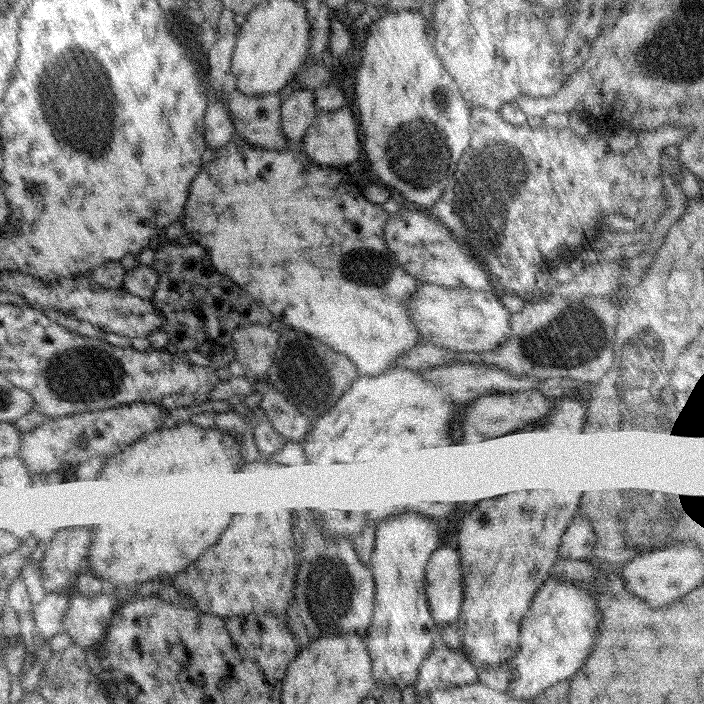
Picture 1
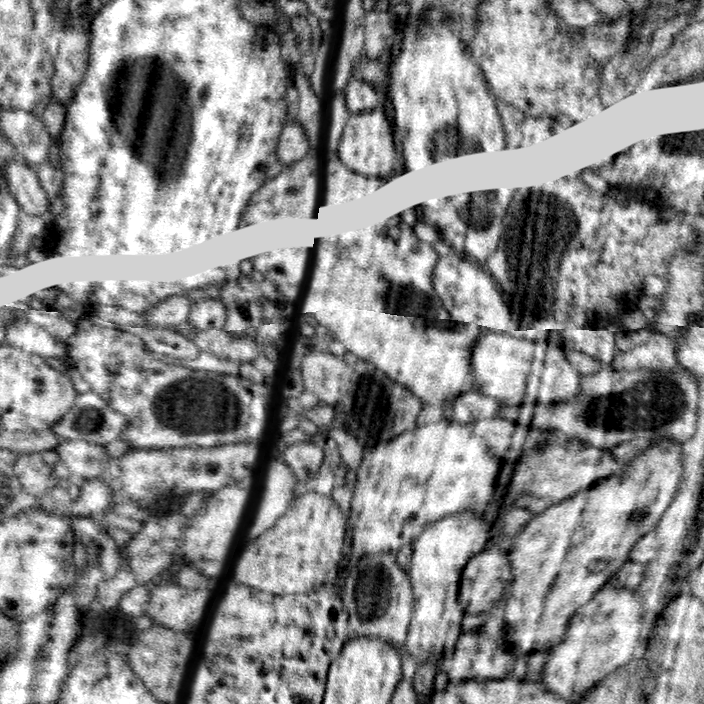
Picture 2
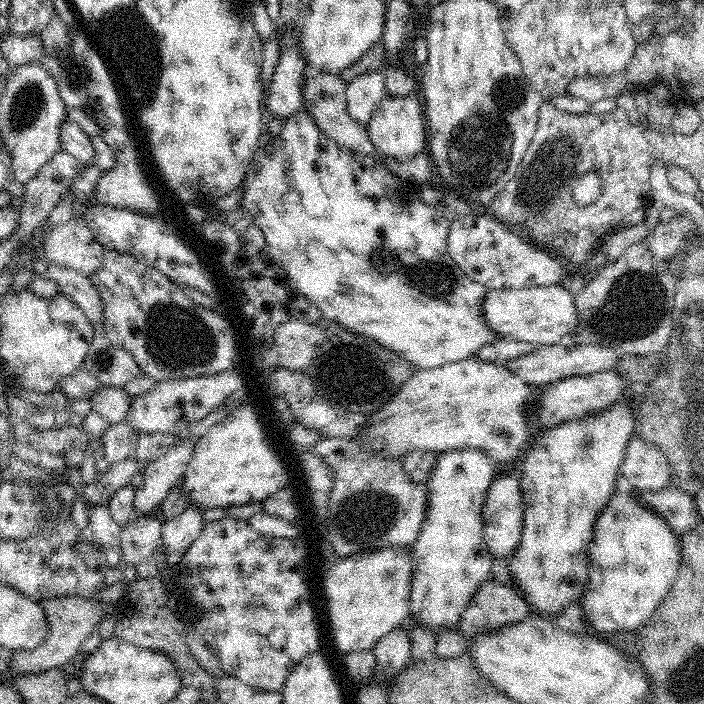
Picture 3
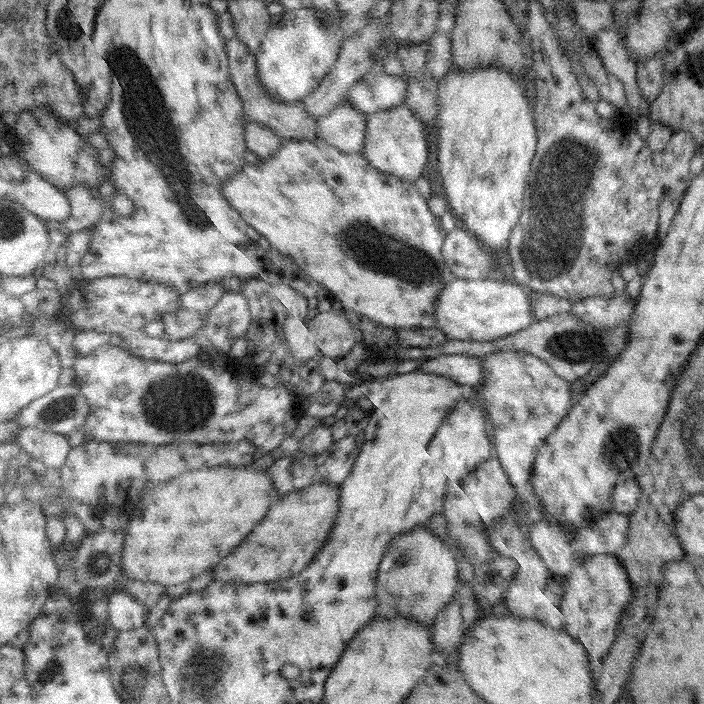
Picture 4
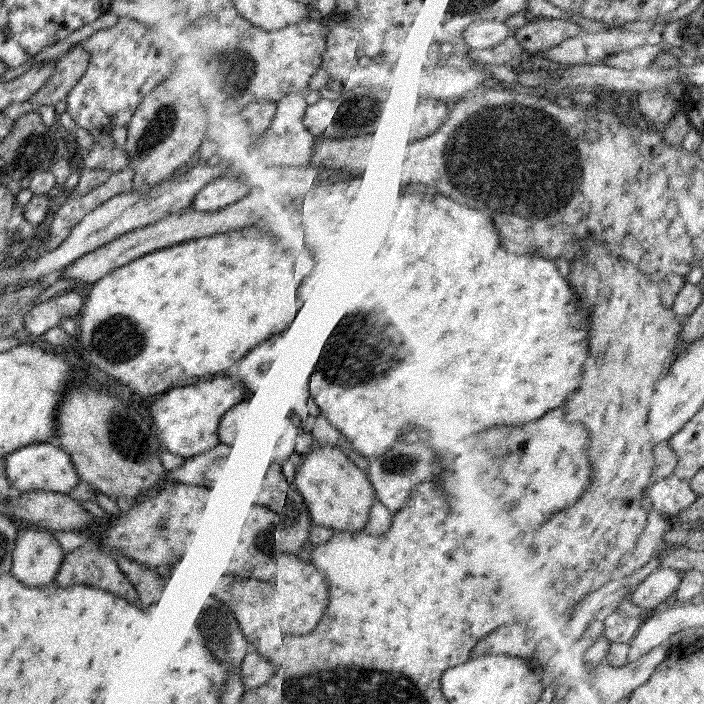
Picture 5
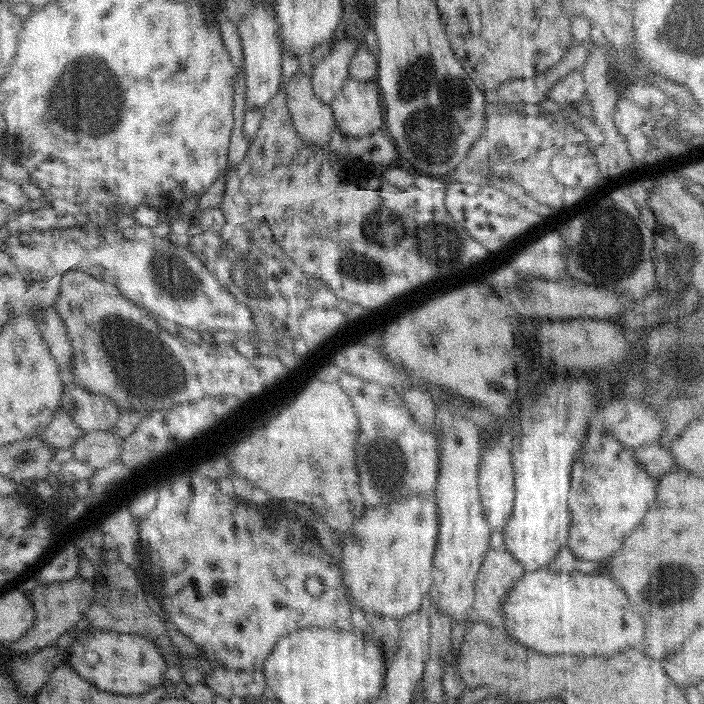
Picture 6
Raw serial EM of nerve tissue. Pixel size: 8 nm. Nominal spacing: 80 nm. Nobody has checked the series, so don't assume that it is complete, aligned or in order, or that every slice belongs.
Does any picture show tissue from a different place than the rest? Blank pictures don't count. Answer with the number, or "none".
5

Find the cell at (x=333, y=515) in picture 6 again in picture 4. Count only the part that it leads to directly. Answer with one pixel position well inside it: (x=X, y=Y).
(x=283, y=545)

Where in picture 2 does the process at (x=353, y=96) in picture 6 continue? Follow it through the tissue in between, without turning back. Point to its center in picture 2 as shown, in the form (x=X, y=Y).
(x=369, y=146)

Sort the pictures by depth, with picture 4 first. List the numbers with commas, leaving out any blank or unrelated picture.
4, 2, 1, 3, 6

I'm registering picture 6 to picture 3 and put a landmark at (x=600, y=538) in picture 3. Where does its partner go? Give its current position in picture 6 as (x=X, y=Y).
(x=578, y=494)

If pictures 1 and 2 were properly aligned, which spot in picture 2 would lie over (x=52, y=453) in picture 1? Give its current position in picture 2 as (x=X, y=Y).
(x=156, y=472)

